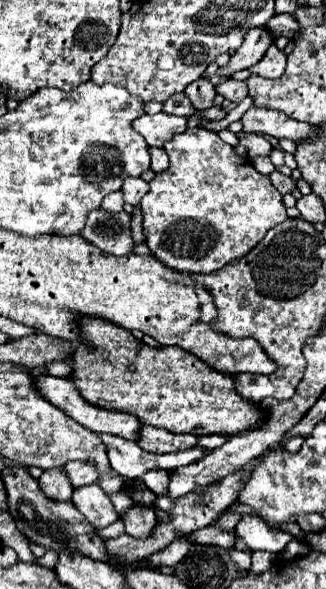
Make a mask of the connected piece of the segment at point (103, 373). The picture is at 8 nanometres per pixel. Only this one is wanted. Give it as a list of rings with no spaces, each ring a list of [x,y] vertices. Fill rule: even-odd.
[[[83,318],[79,328],[81,328],[83,338],[91,342],[91,350],[85,344],[77,346],[75,356],[71,356],[71,366],[73,366],[71,380],[79,388],[83,398],[87,398],[87,402],[95,406],[103,406],[107,410],[131,412],[133,416],[139,418],[141,424],[165,428],[175,434],[185,434],[185,432],[195,434],[195,436],[219,434],[219,436],[229,438],[239,432],[253,430],[263,420],[263,412],[259,412],[259,406],[251,404],[249,400],[243,400],[237,394],[233,376],[219,374],[217,370],[207,366],[203,360],[189,354],[187,350],[175,348],[175,346],[149,348],[147,344],[135,340],[133,334],[127,332],[125,328],[119,328],[99,318]]]

